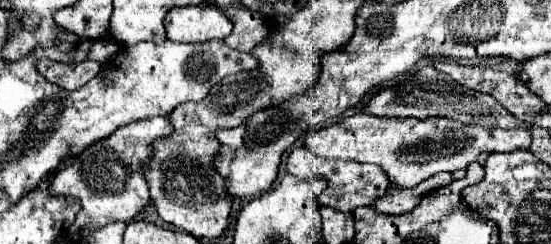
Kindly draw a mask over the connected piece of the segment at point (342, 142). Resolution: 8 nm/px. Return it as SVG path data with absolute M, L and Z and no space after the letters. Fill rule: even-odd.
M353 114L337 124L311 132L307 138L307 148L315 156L377 164L389 176L389 182L397 184L397 188L413 188L419 182L439 172L463 170L467 168L467 164L475 162L479 154L483 152L513 152L515 148L529 148L529 144L531 144L531 134L523 126L503 130L503 128L485 128L481 124L459 124L459 122L451 122L445 118L417 120L417 118L385 118L385 116L373 116L373 114Z

